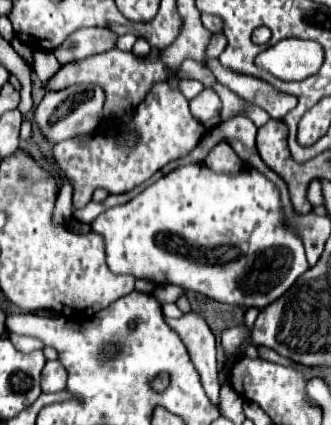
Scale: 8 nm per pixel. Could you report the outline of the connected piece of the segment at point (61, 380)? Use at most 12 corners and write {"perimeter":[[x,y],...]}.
{"perimeter":[[48,360],[42,372],[42,392],[66,388],[66,368]]}

